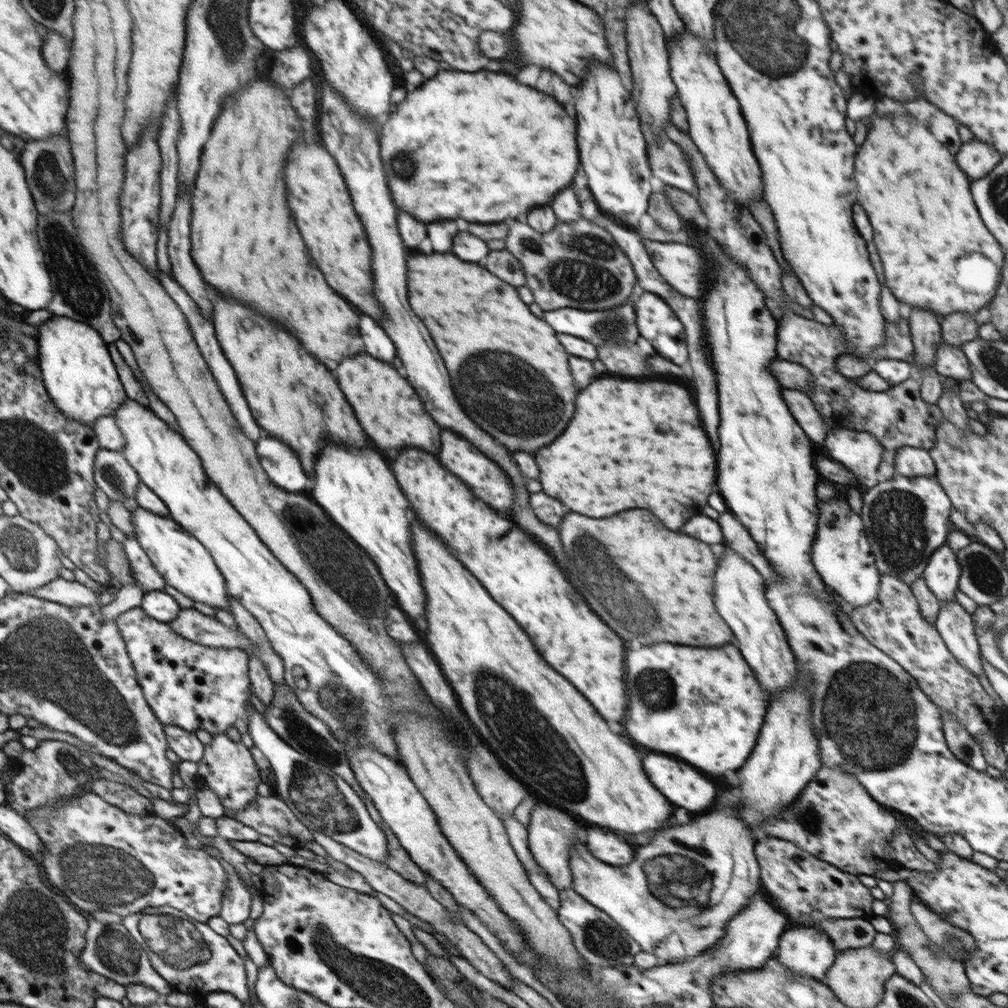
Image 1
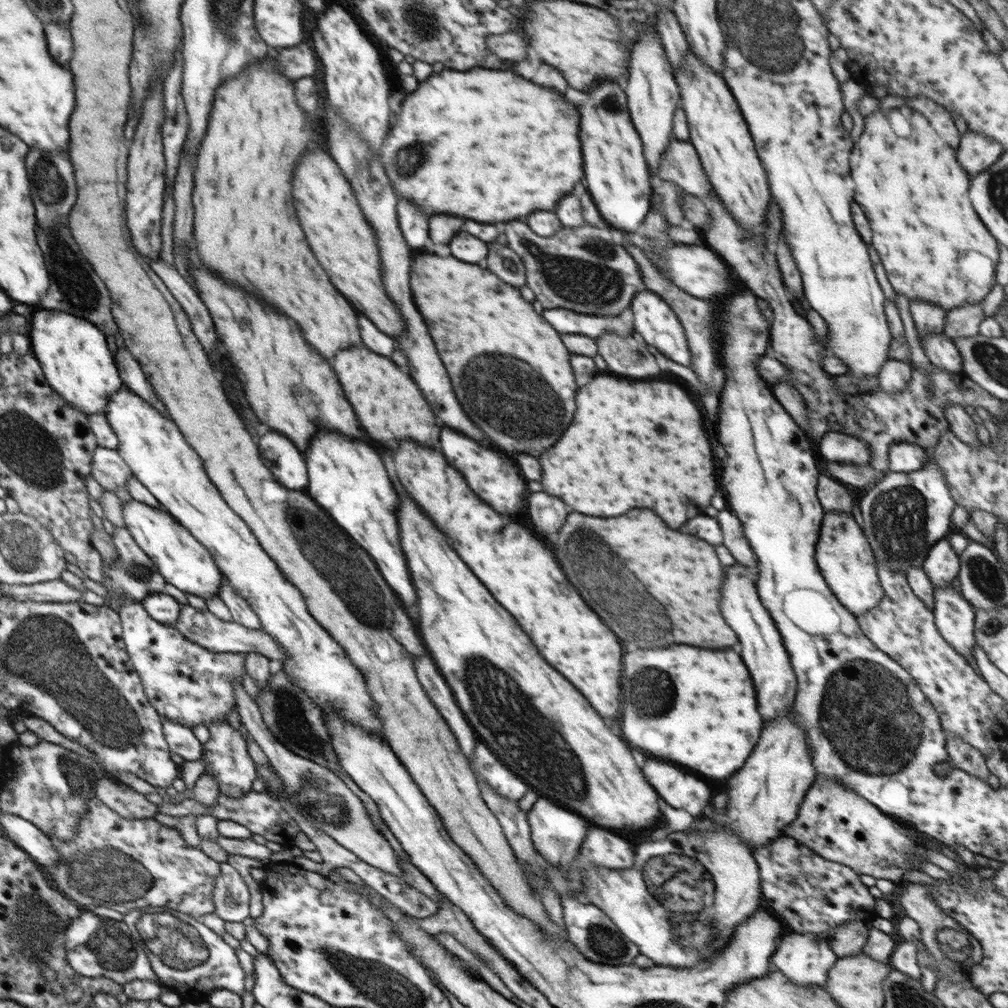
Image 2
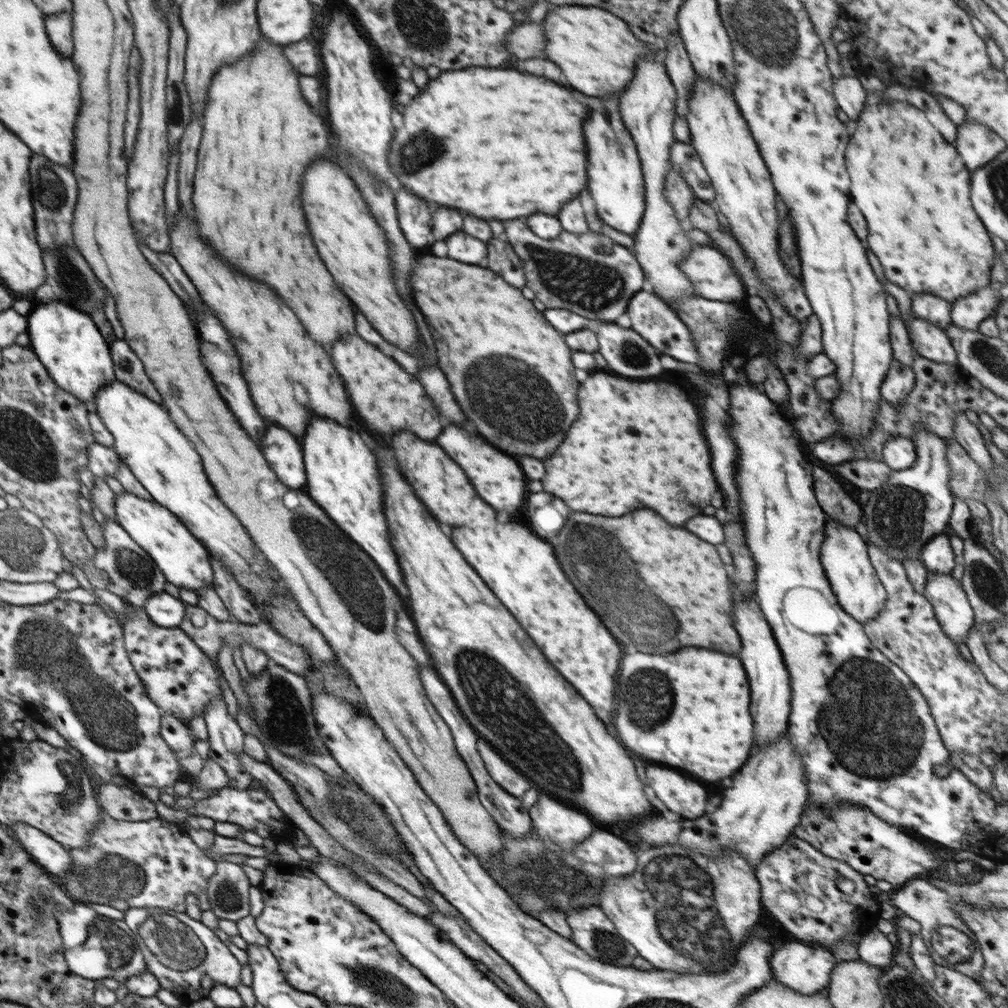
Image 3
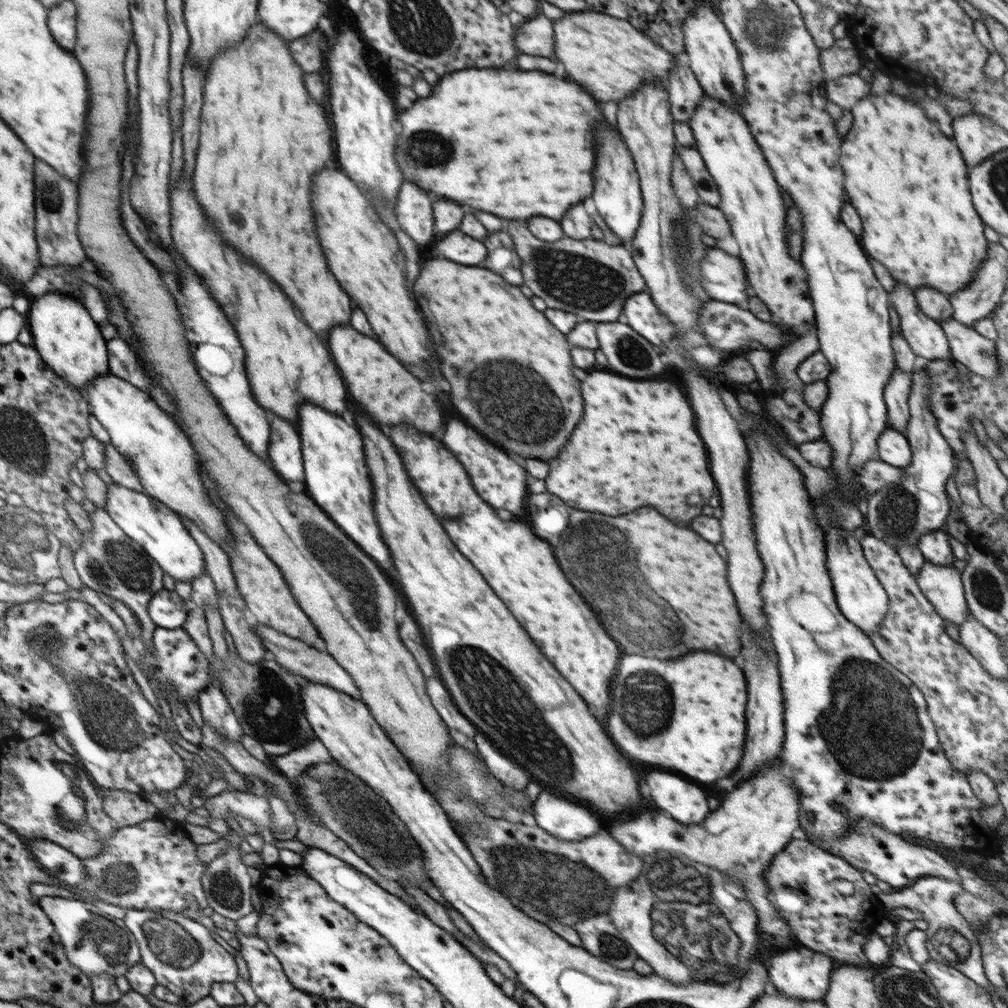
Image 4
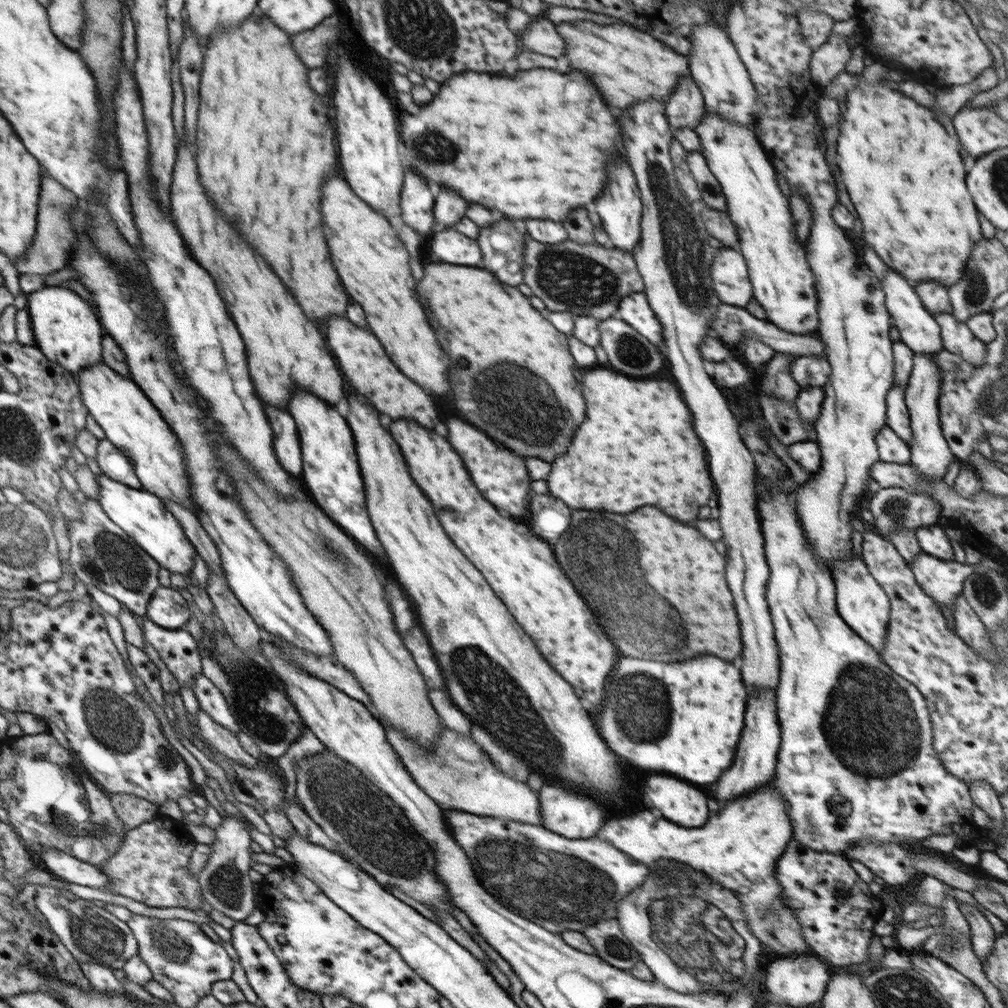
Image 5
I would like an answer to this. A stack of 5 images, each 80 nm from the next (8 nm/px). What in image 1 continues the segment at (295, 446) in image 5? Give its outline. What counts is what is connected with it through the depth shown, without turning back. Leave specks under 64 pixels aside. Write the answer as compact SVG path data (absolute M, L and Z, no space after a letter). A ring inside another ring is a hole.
M266 437L255 443L255 449L272 485L288 493L304 492L312 487L297 454L284 442Z

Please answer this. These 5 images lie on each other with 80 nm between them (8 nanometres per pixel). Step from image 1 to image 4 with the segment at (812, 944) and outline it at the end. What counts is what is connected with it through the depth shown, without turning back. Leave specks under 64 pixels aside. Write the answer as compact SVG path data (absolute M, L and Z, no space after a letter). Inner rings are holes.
M800 945L774 956L772 962L768 962L769 987L793 999L820 1001L829 990L830 978L835 968L836 964L830 957Z

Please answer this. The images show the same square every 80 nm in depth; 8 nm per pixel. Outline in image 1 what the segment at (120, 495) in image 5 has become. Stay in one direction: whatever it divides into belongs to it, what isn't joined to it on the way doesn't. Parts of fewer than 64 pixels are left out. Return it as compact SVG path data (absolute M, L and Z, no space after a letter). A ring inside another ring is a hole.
M140 506L130 513L130 518L137 542L164 577L167 585L173 586L192 601L208 605L214 610L230 610L225 578L208 550L195 537L171 518L160 517Z

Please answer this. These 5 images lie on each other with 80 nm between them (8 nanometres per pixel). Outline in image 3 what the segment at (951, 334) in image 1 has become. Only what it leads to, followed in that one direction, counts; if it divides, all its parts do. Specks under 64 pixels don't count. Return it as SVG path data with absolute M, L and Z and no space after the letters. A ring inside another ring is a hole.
M989 286L951 303L951 324L964 330L978 331L983 320L993 317L1004 297L996 297Z

